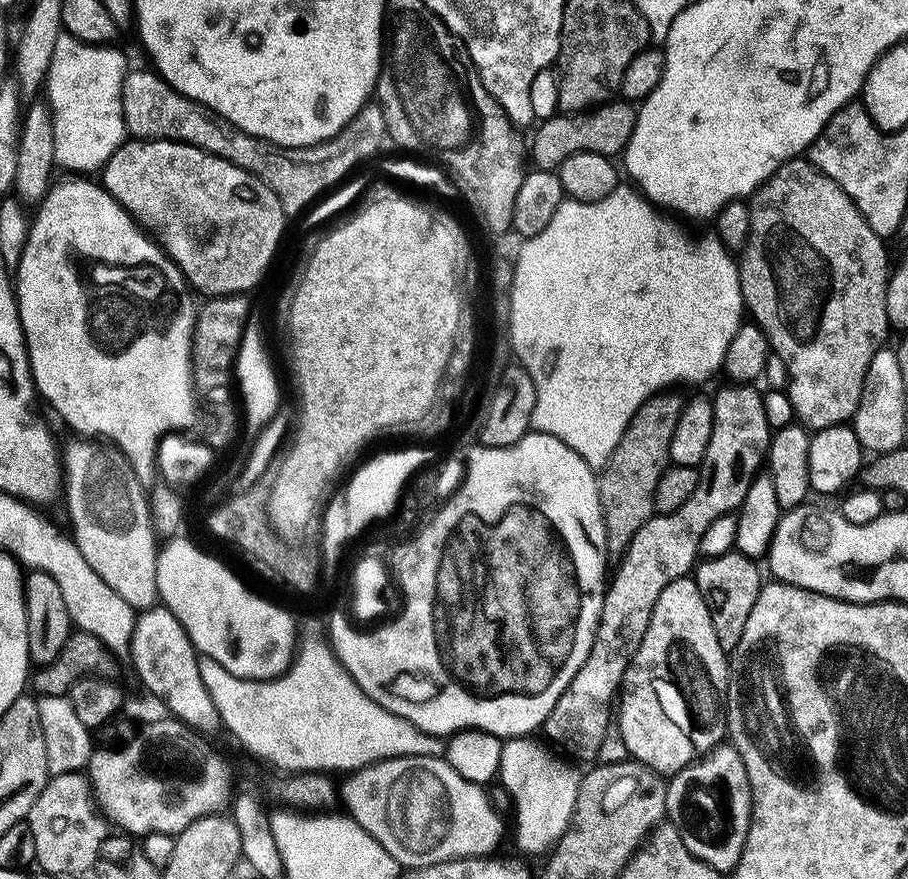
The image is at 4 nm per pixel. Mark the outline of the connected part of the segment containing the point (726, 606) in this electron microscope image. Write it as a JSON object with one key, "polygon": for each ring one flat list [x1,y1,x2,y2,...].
{"polygon":[[734,550,722,558,697,563,694,569,696,585,699,586,701,592,706,594,708,609,712,611,714,634,718,634,718,646,722,646,722,650,729,654,738,650,738,644,742,642,742,634,746,634,746,624,750,622,750,614,754,614,754,606,758,606,762,581,760,581,759,570,752,564,755,563,749,557]]}

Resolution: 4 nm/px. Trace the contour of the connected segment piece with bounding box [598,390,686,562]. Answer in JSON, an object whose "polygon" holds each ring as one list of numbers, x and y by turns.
{"polygon":[[672,390,661,392,659,396,651,396,640,407,618,450,614,450,610,462,599,473,600,505,608,531,608,554,613,561,624,559,642,526,649,524,657,515,658,482,662,482,662,474,666,474,672,464,670,442,674,442,674,430,678,430,686,403,685,397,676,394]]}

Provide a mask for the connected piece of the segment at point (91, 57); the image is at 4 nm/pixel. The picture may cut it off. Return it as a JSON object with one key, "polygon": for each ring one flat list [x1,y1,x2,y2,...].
{"polygon":[[61,35,46,83,46,103,52,111,56,164,64,167,68,174,99,173,110,162,110,158,126,143,124,111,122,110,122,86,130,71,128,60,116,46,83,44,75,36]]}

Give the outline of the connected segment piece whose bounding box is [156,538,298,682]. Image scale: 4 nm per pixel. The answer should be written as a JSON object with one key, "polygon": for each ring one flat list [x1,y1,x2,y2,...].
{"polygon":[[176,538,163,545,158,562,158,590,163,607,169,608,182,622,188,637,201,657,218,662,239,680,277,680,292,667,294,653,298,647,298,620,284,608,263,600,251,592,226,565,212,556,207,556,196,544,185,538]]}

